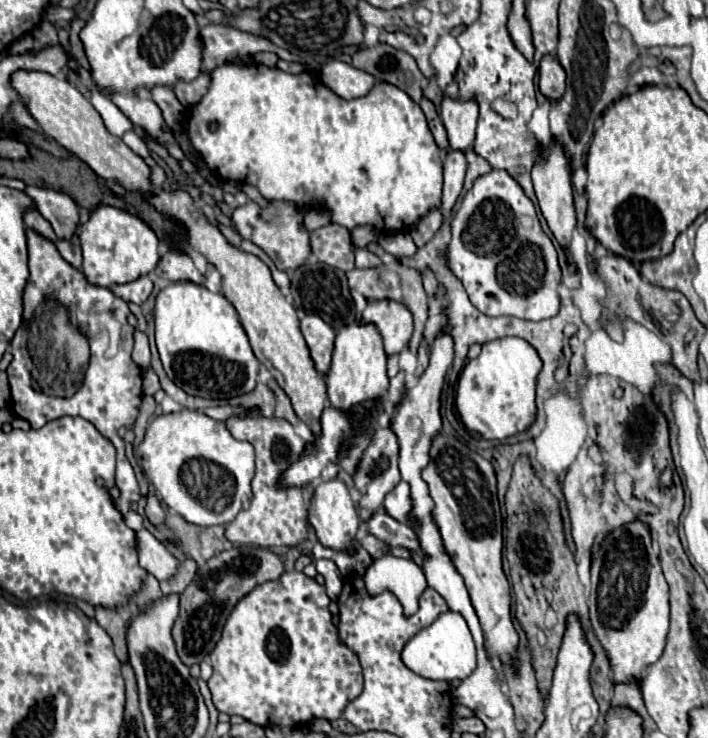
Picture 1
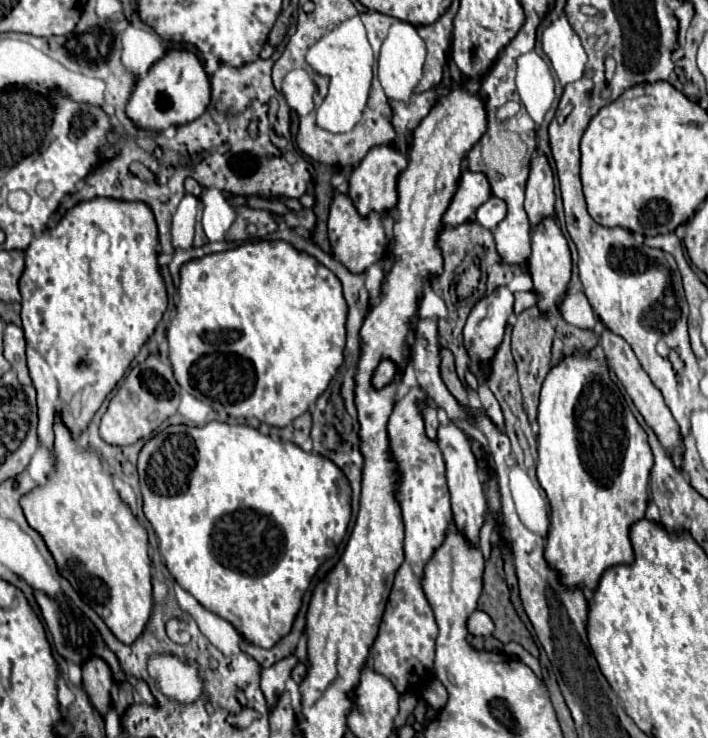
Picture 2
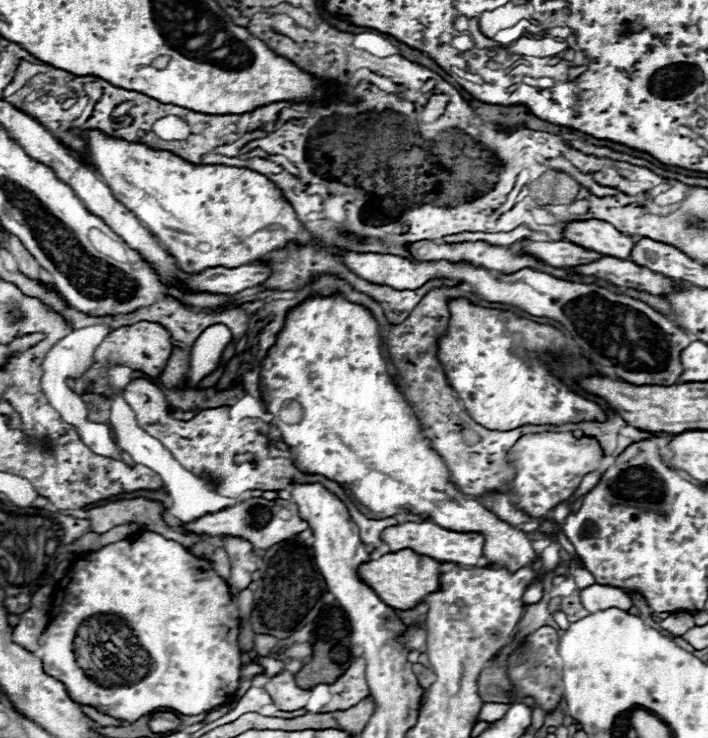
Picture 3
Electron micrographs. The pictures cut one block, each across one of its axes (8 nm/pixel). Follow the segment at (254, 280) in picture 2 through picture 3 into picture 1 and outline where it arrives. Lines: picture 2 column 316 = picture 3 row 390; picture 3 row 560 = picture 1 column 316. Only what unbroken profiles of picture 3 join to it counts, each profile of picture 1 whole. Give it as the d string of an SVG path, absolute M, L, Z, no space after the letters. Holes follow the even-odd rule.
M340 478L328 480L328 482L320 484L314 490L314 498L312 498L310 512L308 512L308 522L316 530L318 540L322 542L322 546L332 548L332 550L352 550L352 542L356 538L356 532L358 532L358 526L360 526L360 518L358 518L356 506L352 504L348 488Z

